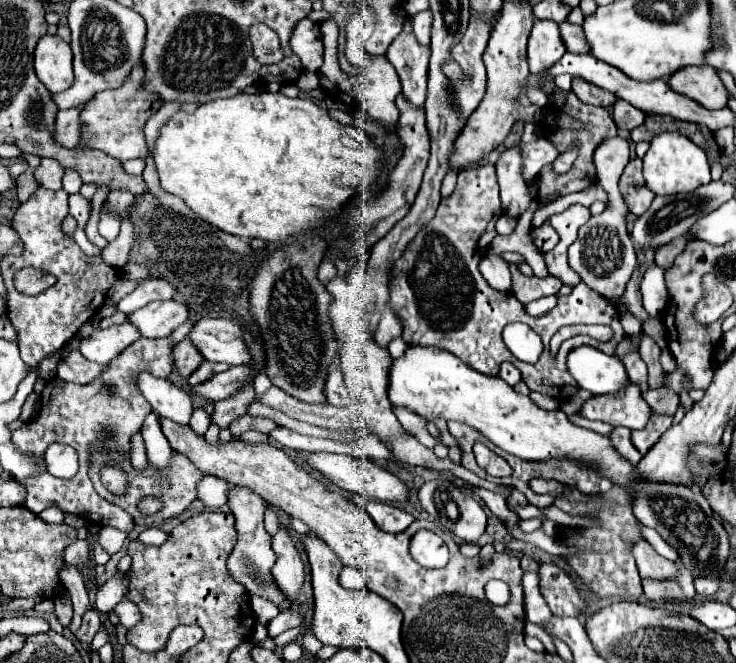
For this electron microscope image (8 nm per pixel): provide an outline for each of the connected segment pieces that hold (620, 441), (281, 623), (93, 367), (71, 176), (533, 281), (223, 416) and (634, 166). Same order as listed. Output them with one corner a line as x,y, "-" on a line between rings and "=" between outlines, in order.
613,429
609,439
613,441
615,451
621,453
621,457
625,457
631,465
637,465
641,461
643,455
635,449
635,445
631,441
631,431
629,429
=
293,609
281,611
275,619
271,619
267,623
267,635
277,637
279,633
283,633
283,631
287,631
291,627
299,627
301,623
303,623
303,619
301,619
301,615
297,611
293,611
=
71,351
67,357
63,357
59,361
59,365
57,365
57,377
63,379
63,381
85,385
85,383
93,381
103,369
105,369
105,365
91,363
91,361
83,359
79,351
=
65,169
65,175
63,175
63,189
69,193
69,195
75,195
81,187
81,177
79,173
75,173
75,169
=
509,263
509,268
512,274
513,283
513,295
523,303
527,305
529,301
533,299
539,299
543,295
557,295
557,291
563,287
563,283
549,275
545,279
539,279
539,277
525,277
518,267
514,263
=
247,381
247,385
243,385
243,389
239,389
239,393
235,393
235,397
223,399
215,403
215,413
211,417
211,421
215,425
229,427
231,421
243,417
249,409
249,405
255,401
255,391
253,391
253,383
=
633,159
627,163
621,181
619,181
619,189
621,195
629,207
629,211
633,215
641,215
649,209
655,193
651,193
647,187
647,183
643,181
643,171
641,171
641,159

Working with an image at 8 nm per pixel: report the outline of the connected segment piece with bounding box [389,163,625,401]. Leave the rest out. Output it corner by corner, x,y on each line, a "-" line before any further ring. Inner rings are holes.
487,163
481,167
463,169
459,173
455,191
447,199
441,199
435,217
423,225
423,229
419,229
415,239
407,245
403,257
399,257
399,261
395,261
391,267
389,307
403,321
403,331
415,331
419,345
447,349
485,375
499,375
499,365
503,361
513,361
523,373
523,381
531,391
565,401
573,397
579,387
567,387
575,385
575,381
569,371
559,365
557,357
549,353
551,335
563,325
609,325
613,329
613,339
607,343
597,341
597,349
607,355
615,355
617,343
625,337
619,323
619,313
585,283
573,287
569,295
559,297
555,309
543,317
529,317
515,297
507,297
505,293
491,289
479,273
479,261
485,257
487,247
497,237
495,223
501,215
503,207
495,167
-
513,321
527,323
541,337
543,353
537,363
523,363
505,347
501,331

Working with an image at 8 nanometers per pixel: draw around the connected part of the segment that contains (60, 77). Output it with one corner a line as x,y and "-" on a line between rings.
43,35
35,47
35,73
51,91
65,91
73,83
71,47
57,35

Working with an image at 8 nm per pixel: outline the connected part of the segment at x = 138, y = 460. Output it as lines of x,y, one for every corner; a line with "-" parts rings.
140,432
133,436
131,443
131,462
134,468
141,472
147,467
148,461
146,457
145,445

